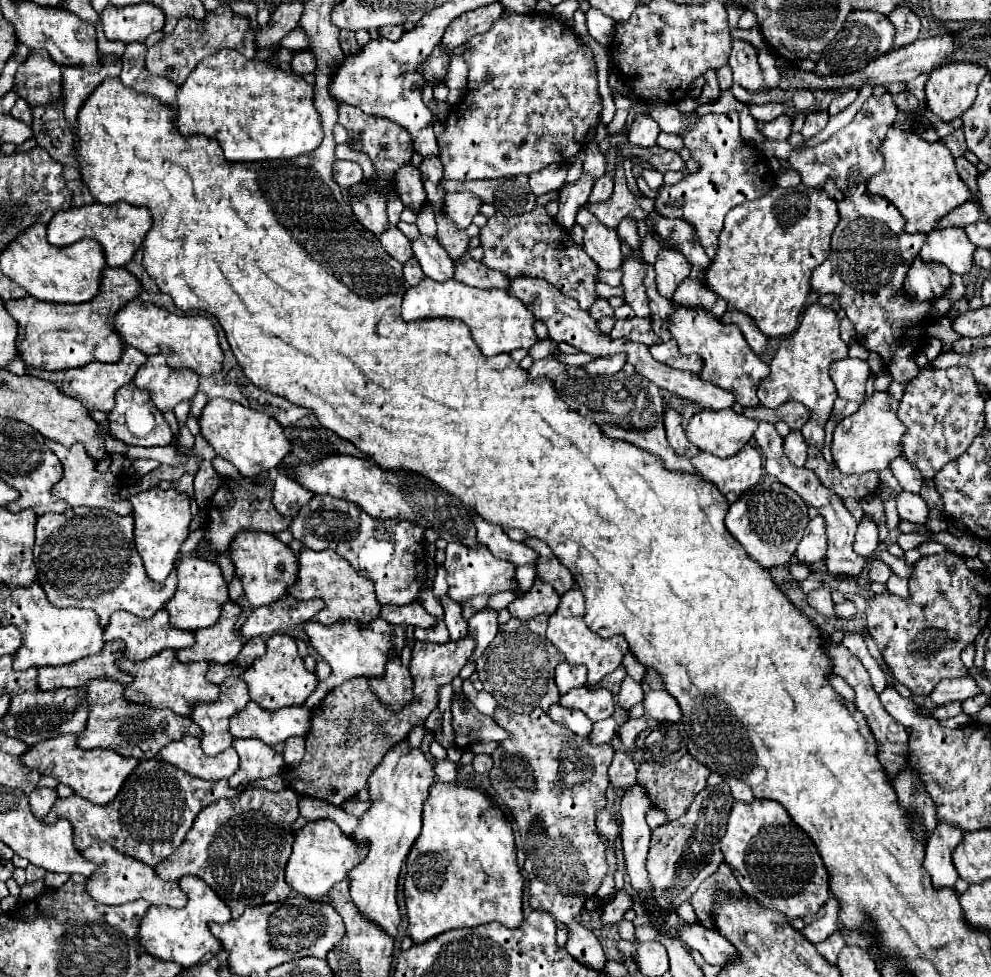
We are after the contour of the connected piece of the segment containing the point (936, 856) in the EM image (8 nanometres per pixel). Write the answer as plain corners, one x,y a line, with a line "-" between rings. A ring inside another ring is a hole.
937,823
933,835
927,839
923,867
929,873
935,889
953,887
955,881
959,879
951,853
961,843
961,839
963,839
963,833
949,823

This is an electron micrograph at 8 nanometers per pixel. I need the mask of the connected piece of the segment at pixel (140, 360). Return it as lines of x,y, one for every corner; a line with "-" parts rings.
125,345
125,353
121,357
119,363
87,363
83,367
75,367
65,371
65,379
63,379
63,387
61,391
69,397
79,399
87,409
99,409
103,413
109,413
115,407
115,393
119,387
127,385
133,381
137,369
147,361
147,355
141,353
135,347

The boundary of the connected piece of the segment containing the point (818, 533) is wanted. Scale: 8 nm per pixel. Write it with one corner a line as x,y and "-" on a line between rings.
817,515
805,527
805,535
797,545
797,559
805,565
813,565
825,557
827,551
827,537
825,537
825,519

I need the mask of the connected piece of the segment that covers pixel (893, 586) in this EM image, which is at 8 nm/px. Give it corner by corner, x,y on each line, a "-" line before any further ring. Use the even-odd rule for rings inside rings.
891,575
891,577
889,577
889,581
887,581
887,589
889,589
891,593
895,593
897,597
905,599
905,601
909,601
909,599
911,599
911,597
909,597
907,581
905,581
905,579
901,579
901,577
897,577
897,575

